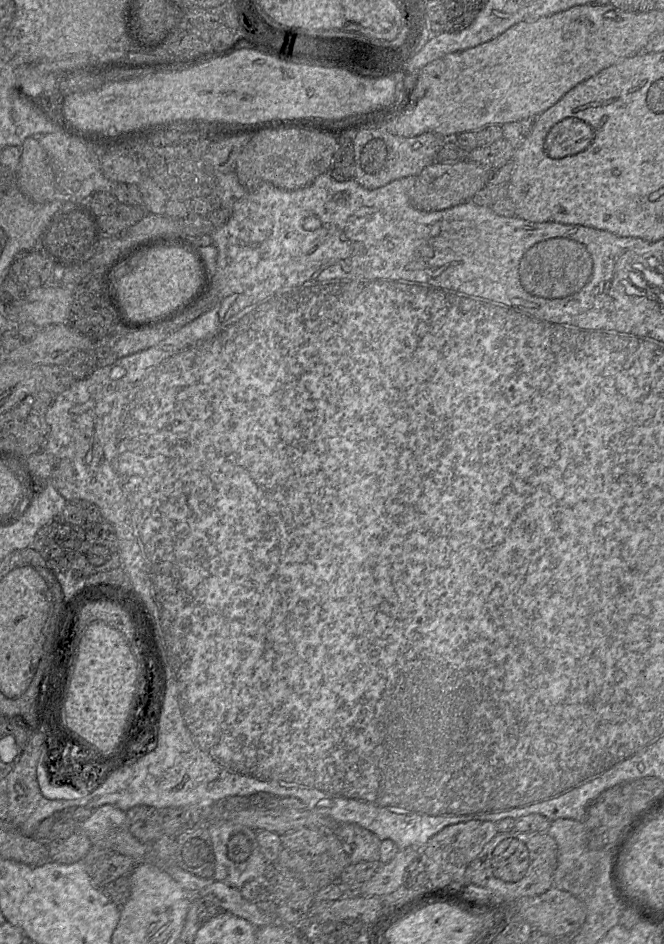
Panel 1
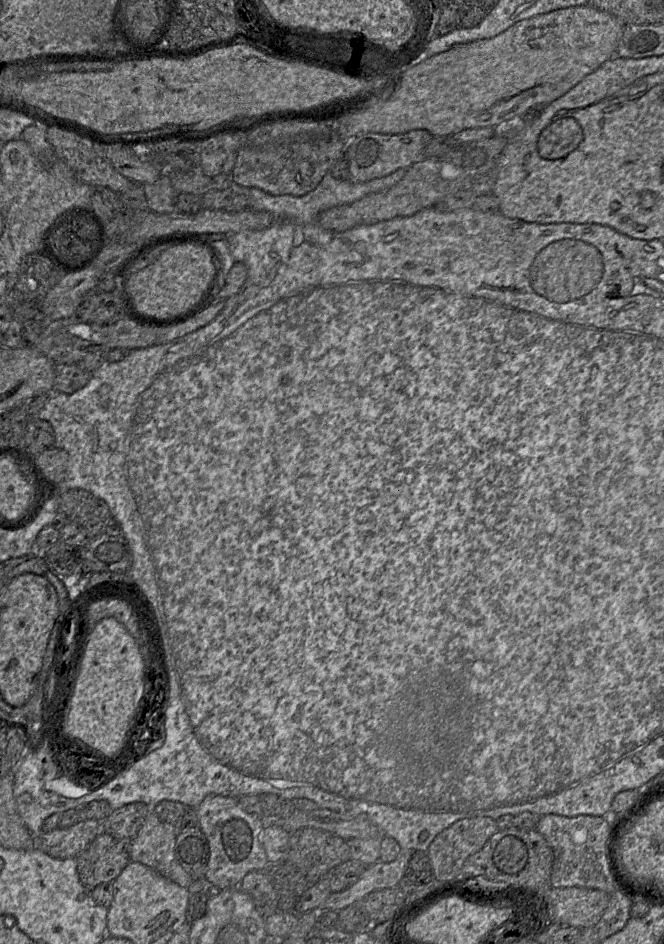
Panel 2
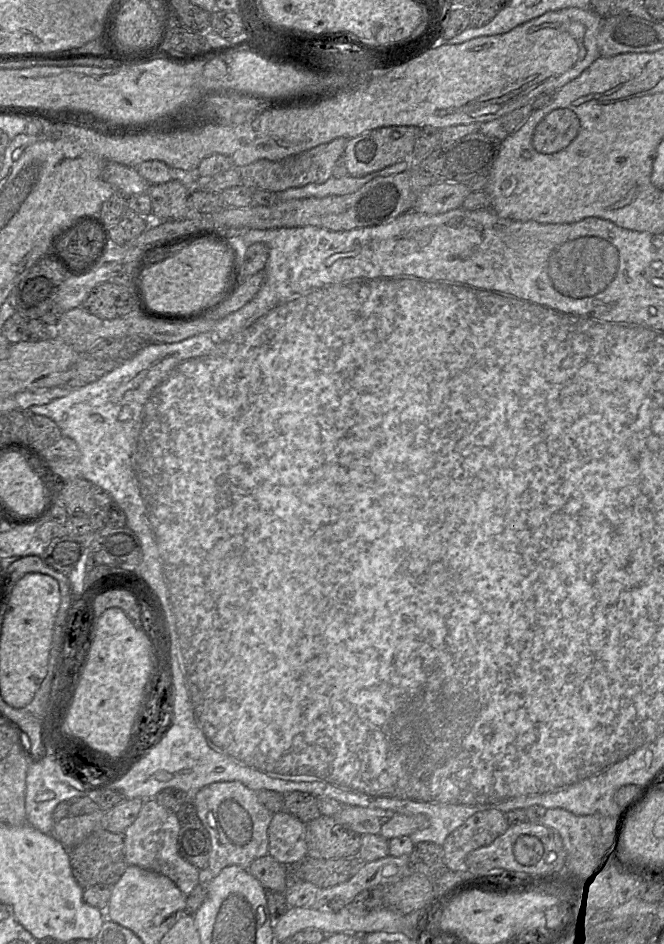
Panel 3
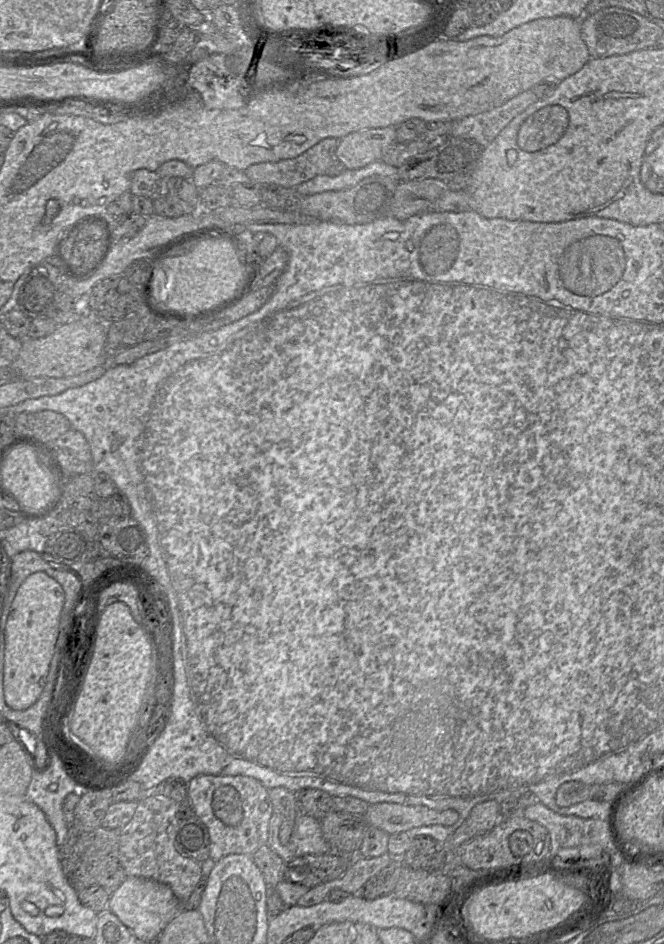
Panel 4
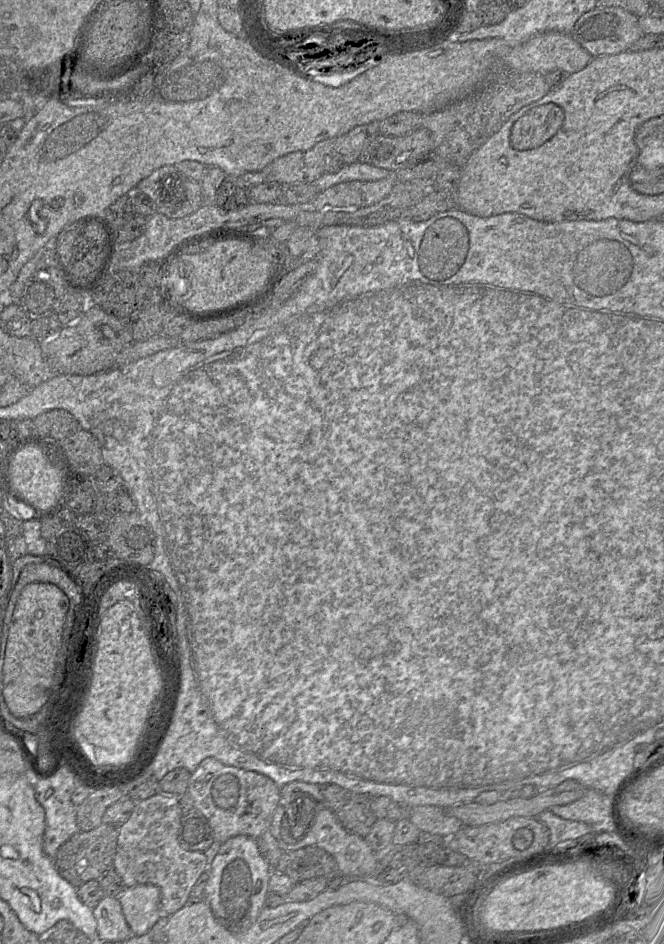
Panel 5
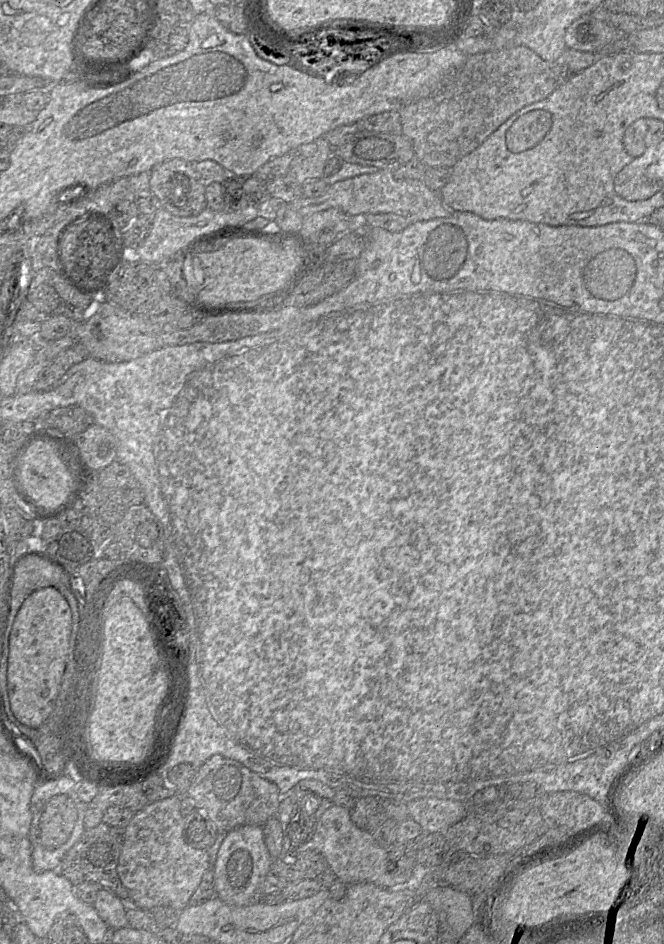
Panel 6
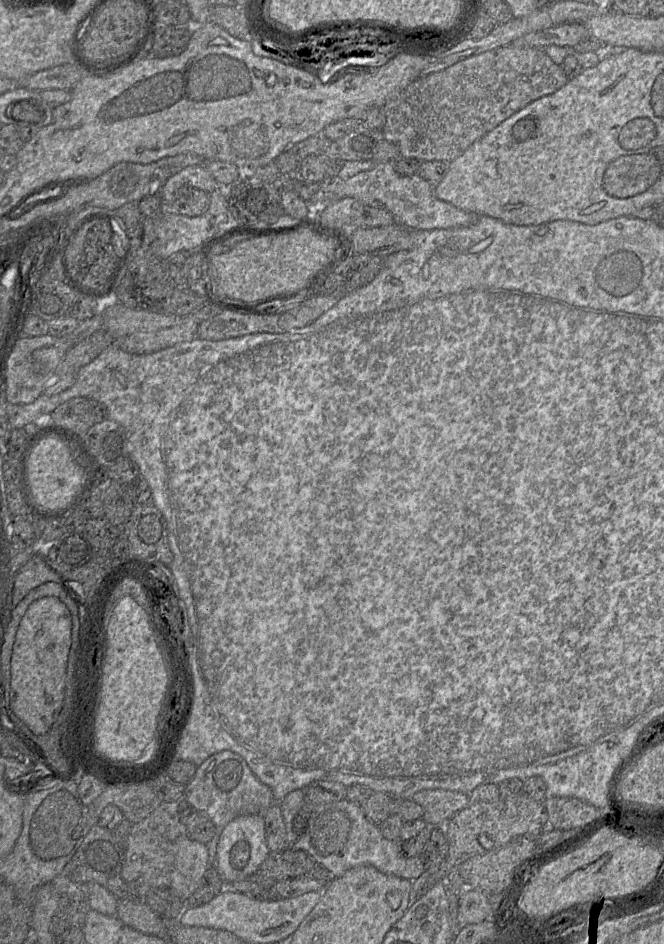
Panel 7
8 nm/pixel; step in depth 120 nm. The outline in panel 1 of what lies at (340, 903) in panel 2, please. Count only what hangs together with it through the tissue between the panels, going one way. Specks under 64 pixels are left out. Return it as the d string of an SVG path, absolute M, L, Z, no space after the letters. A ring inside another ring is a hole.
M399 849L387 863L382 864L376 873L358 890L363 896L384 896L394 892L403 884L408 866L420 855L421 849Z

